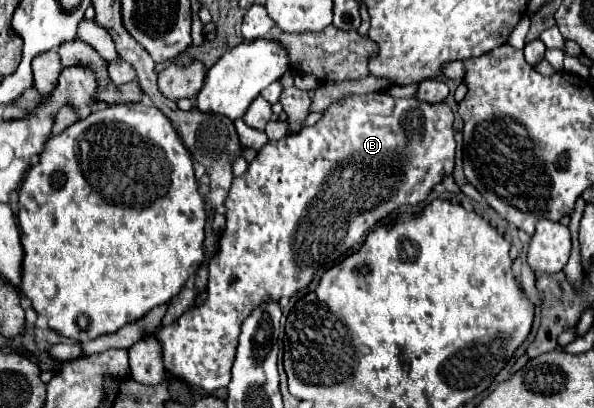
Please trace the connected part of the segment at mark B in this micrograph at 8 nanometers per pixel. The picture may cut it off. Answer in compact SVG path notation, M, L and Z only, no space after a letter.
M373 92L373 94L363 94L363 96L347 96L347 98L339 100L339 102L333 102L325 110L323 118L315 126L307 126L299 134L287 134L281 140L269 140L257 152L257 156L249 164L247 172L233 178L233 184L231 184L229 194L225 198L227 224L225 224L225 230L221 232L221 238L219 238L219 250L215 254L215 258L209 262L209 274L211 274L211 284L207 284L207 290L211 286L209 298L205 300L203 306L183 312L173 324L163 326L157 332L157 336L159 336L161 344L163 344L165 368L173 376L177 376L177 378L181 378L181 380L185 380L189 384L201 386L201 388L205 388L209 392L215 392L217 388L227 386L229 380L231 380L231 366L233 366L233 360L235 360L239 330L241 330L243 320L253 312L253 308L257 308L259 304L265 304L265 302L279 302L279 300L285 302L295 292L305 290L319 270L327 270L333 264L337 264L347 254L347 250L353 248L355 244L359 244L363 240L365 232L369 232L369 228L373 228L379 220L387 218L391 212L395 212L403 204L415 206L415 204L423 202L427 198L427 194L433 190L433 186L439 184L445 176L449 176L453 172L453 166L455 166L455 138L453 138L451 124L453 124L453 112L451 112L451 108L447 104L427 104L427 102L421 102L417 98L409 98L409 100L407 98L391 98L387 94Z

